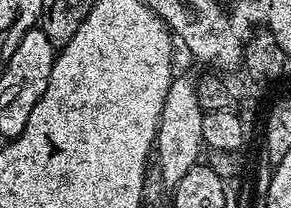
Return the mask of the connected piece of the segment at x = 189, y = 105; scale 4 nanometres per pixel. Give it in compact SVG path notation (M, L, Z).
M176 74L171 80L171 88L165 97L165 105L159 114L159 128L155 131L154 154L159 155L157 166L163 178L163 187L174 189L177 181L189 173L200 162L205 144L201 137L201 121L204 111L197 101L196 80L187 75Z

